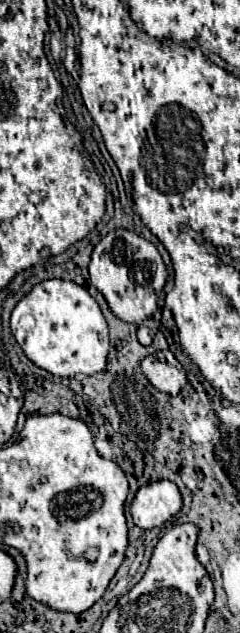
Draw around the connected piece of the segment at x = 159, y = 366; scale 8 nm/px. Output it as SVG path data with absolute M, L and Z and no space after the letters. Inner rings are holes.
M159 351L147 355L141 361L141 371L157 391L167 393L171 397L179 395L187 383L185 369L181 367L181 363L175 359L171 351Z

